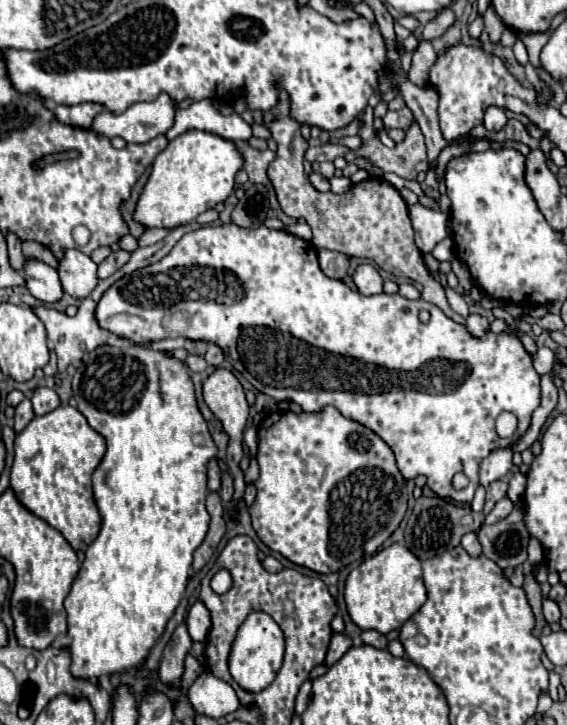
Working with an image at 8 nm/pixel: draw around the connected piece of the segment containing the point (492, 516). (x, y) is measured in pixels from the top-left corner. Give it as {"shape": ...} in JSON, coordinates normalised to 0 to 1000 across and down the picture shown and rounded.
{"shape":[[[887,687],[887,690],[880,690],[877,695],[873,695],[873,701],[859,709],[859,714],[855,714],[855,723],[873,723],[873,720],[880,720],[880,717],[887,717],[898,706],[905,703],[905,692],[898,690],[898,687]]]}

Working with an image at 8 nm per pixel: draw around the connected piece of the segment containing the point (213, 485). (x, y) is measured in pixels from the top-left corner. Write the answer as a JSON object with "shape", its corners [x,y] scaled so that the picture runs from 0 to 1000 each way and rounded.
{"shape":[[[372,634],[369,637],[369,676],[383,679],[386,673],[390,673],[390,648],[386,648],[383,634]]]}

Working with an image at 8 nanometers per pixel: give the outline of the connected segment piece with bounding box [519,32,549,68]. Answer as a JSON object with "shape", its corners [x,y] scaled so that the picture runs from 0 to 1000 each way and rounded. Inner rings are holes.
{"shape":[[[951,44],[951,47],[919,47],[915,52],[919,52],[922,61],[929,63],[937,91],[947,94],[947,91],[951,91],[951,72],[954,72],[954,66],[965,61],[968,47],[958,47],[958,44]]]}

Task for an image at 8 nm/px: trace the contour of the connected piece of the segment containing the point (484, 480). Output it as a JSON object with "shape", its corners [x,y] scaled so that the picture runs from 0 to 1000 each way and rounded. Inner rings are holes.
{"shape":[[[880,618],[869,621],[845,646],[845,668],[862,670],[873,662],[884,662],[901,648],[901,618]]]}

